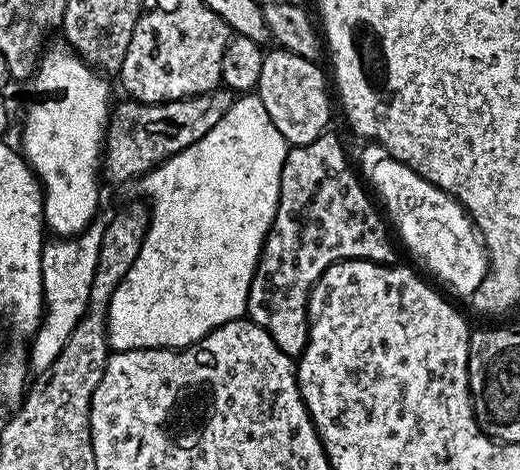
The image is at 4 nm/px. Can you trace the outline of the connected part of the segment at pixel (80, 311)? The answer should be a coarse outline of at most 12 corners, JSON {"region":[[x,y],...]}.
{"region":[[102,228],[45,243],[45,315],[27,353],[46,372],[87,313]]}

